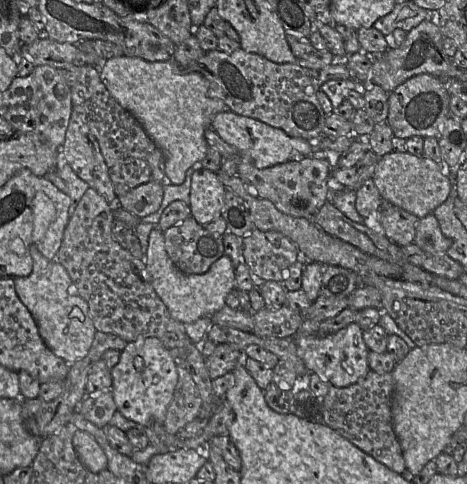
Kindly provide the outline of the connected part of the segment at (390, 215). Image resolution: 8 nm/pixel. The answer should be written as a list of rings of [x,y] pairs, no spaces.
[[[388,206],[380,208],[378,220],[385,236],[400,247],[415,242],[417,223],[420,220],[415,215],[396,206]]]

